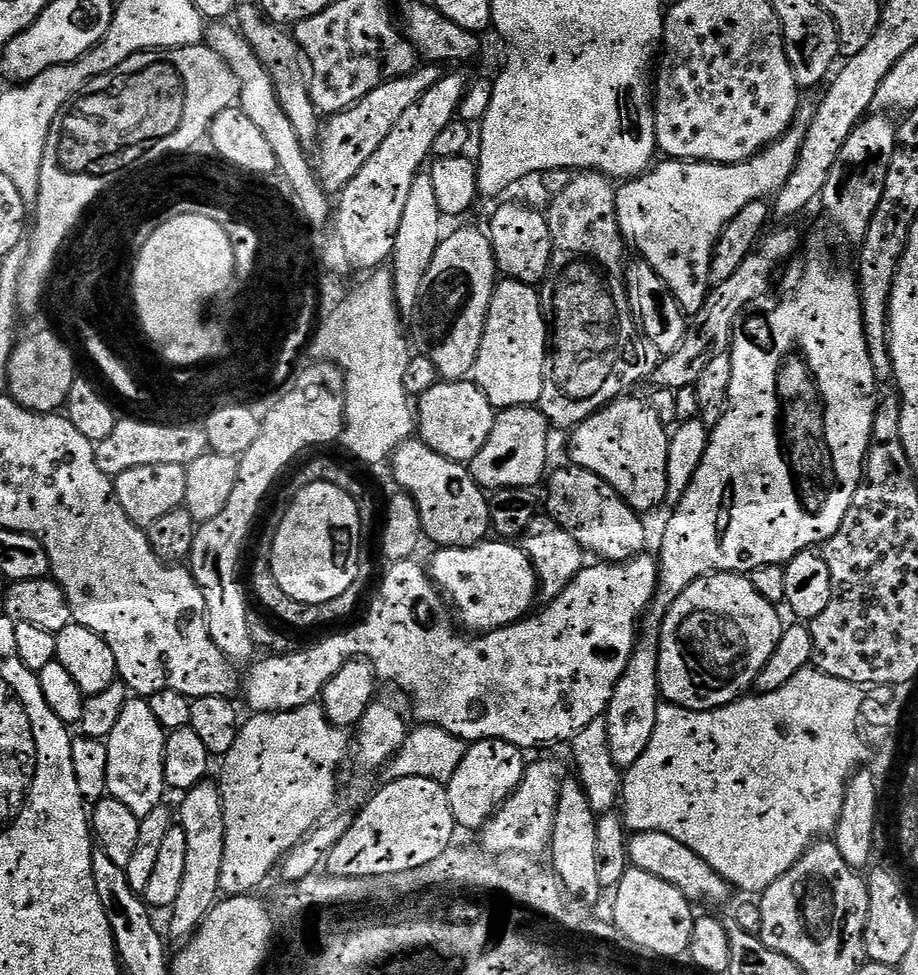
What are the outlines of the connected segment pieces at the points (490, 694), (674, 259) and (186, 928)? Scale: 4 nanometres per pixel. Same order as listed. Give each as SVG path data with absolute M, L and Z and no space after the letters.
M641 554L620 564L589 563L558 598L543 605L544 612L537 611L505 628L473 636L458 627L449 601L432 583L429 569L425 565L423 568L419 559L389 563L388 573L381 578L380 589L357 628L341 636L328 636L321 644L301 652L265 655L261 664L251 665L253 668L244 680L244 696L253 713L301 708L319 697L321 688L334 678L346 658L363 658L376 671L377 681L397 684L412 695L420 724L433 724L465 742L505 740L521 750L556 744L559 740L570 742L590 722L608 711L614 686L618 686L618 678L622 678L636 648L638 625L651 608L660 583L657 557L648 555Z
M797 118L780 139L763 148L756 156L737 164L705 164L695 160L664 158L661 159L661 164L653 163L643 176L637 176L617 187L616 213L620 232L631 247L633 244L640 251L637 252L639 259L645 260L656 271L658 278L662 278L662 282L685 314L702 310L704 299L708 297L710 262L720 231L731 222L734 214L741 212L747 204L775 197L794 170L807 129L808 120Z
M211 779L203 780L198 786L188 789L181 800L184 801L180 804L180 812L178 808L178 826L186 834L186 874L182 877L178 899L170 909L172 917L168 920L167 935L184 942L196 933L216 901L221 899L220 875L222 854L226 846L226 822L219 783Z

